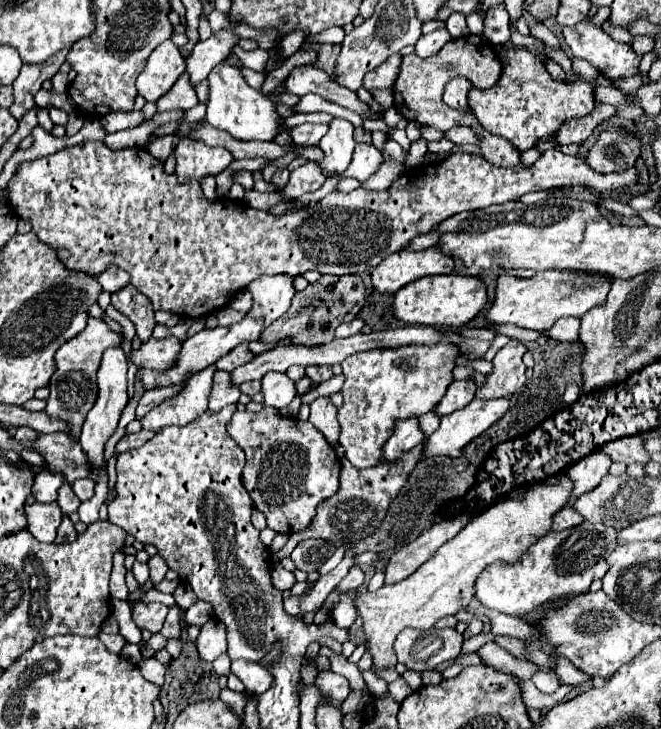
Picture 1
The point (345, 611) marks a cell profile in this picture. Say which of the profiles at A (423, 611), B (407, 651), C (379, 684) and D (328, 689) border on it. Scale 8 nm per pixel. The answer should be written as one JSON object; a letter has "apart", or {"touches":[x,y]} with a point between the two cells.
{"A":{"touches":[353,601]},"B":"apart","C":"apart","D":"apart"}

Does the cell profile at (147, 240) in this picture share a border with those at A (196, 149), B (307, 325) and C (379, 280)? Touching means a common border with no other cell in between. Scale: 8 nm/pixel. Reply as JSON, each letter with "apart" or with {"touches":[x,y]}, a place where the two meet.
{"A":{"touches":[186,180]},"B":{"touches":[340,275]},"C":{"touches":[385,259]}}

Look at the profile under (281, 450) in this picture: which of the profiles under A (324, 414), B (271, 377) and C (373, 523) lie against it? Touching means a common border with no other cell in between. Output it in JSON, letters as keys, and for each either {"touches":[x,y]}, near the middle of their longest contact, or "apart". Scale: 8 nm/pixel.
{"A":{"touches":[321,433]},"B":{"touches":[272,406]},"C":{"touches":[322,502]}}

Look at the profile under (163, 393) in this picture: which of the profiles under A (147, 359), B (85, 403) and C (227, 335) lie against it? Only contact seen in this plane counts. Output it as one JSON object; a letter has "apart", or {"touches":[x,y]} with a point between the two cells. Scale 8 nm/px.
{"A":"apart","B":"apart","C":{"touches":[165,386]}}

